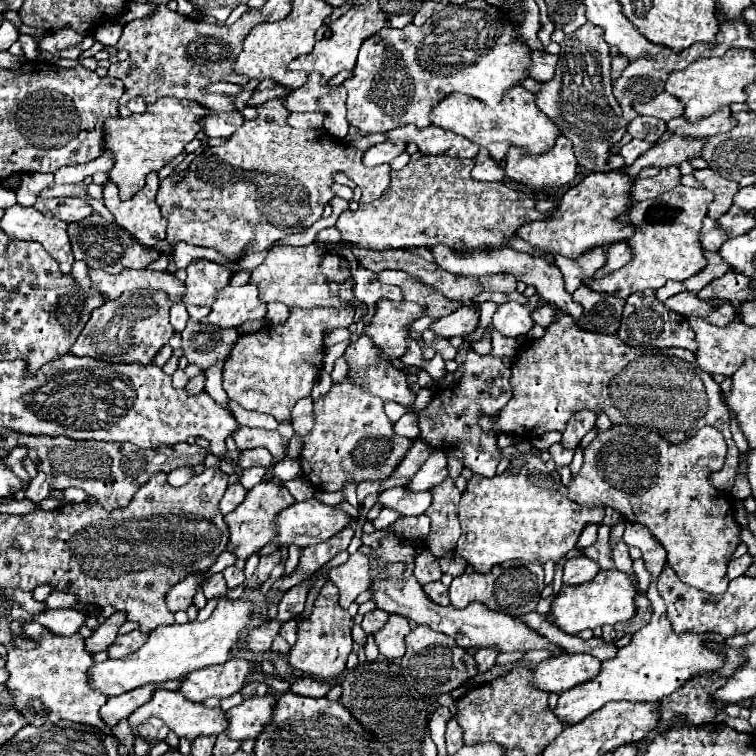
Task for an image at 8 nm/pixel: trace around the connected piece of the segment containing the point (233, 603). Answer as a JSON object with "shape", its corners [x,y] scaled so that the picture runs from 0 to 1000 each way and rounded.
{"shape":[[[325,791],[291,794],[280,815],[270,823],[257,820],[246,825],[209,828],[198,836],[193,852],[177,865],[169,865],[156,873],[143,870],[138,876],[124,878],[116,886],[116,905],[122,913],[130,913],[138,921],[156,921],[193,905],[214,905],[214,902],[241,897],[249,889],[262,884],[296,878],[304,870],[304,860],[312,852],[317,833],[328,825],[333,807],[336,807],[336,799],[328,796]]]}

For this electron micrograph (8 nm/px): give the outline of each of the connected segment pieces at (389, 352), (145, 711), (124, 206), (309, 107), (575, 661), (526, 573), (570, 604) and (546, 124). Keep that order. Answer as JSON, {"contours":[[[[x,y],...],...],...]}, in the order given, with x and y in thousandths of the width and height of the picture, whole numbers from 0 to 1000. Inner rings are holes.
{"contours":[[[[500,397],[495,405],[495,418],[489,429],[481,431],[481,444],[487,444],[503,463],[505,476],[529,474],[537,466],[540,429],[561,415],[561,407],[550,399],[524,399]]],[[[204,913],[201,923],[188,931],[183,937],[183,942],[172,944],[169,947],[169,958],[175,966],[180,966],[185,958],[190,958],[198,947],[206,947],[212,952],[220,955],[220,960],[235,974],[235,976],[246,976],[246,979],[259,979],[262,974],[270,974],[270,971],[283,971],[288,974],[294,968],[294,963],[299,963],[299,950],[296,950],[296,942],[291,937],[272,937],[270,931],[259,931],[259,929],[251,929],[246,926],[238,915],[230,915],[230,913]]],[[[201,228],[193,233],[190,249],[169,266],[159,265],[151,242],[143,238],[143,243],[138,246],[138,272],[151,283],[153,296],[167,302],[190,325],[206,325],[212,317],[220,315],[222,294],[206,272],[210,245],[209,230]]],[[[418,95],[407,98],[407,106],[399,116],[384,119],[376,130],[376,143],[381,143],[384,148],[426,148],[431,151],[429,156],[429,172],[437,175],[444,183],[458,183],[460,177],[460,159],[458,159],[458,119],[452,114],[434,114],[434,111],[423,111],[423,101]]],[[[746,865],[717,873],[706,881],[704,907],[720,915],[749,915],[759,905],[786,897],[794,886],[794,873],[780,865]]],[[[672,741],[669,746],[659,746],[659,759],[611,759],[603,762],[595,772],[595,796],[603,804],[619,802],[622,796],[638,796],[653,810],[675,812],[675,815],[690,815],[704,807],[709,807],[709,799],[714,796],[714,786],[720,780],[720,751],[709,743],[688,743],[688,741]]],[[[796,754],[786,762],[786,767],[775,770],[775,772],[765,772],[765,775],[746,772],[730,794],[728,815],[733,817],[733,825],[743,836],[765,839],[775,831],[786,833],[799,825],[815,825],[815,823],[833,820],[833,815],[839,815],[839,810],[841,810],[839,788],[841,788],[841,780],[839,780],[836,765],[831,759],[825,759],[820,754]]],[[[690,114],[669,122],[669,127],[664,130],[664,138],[656,143],[648,143],[648,140],[638,138],[635,132],[616,127],[611,122],[598,122],[595,127],[590,127],[590,132],[585,132],[585,138],[577,138],[571,143],[569,156],[571,156],[574,167],[608,177],[608,180],[619,183],[622,188],[627,188],[638,196],[646,196],[648,209],[659,220],[667,220],[667,206],[669,206],[675,190],[693,193],[696,201],[701,201],[701,204],[717,204],[733,193],[733,185],[741,177],[741,172],[733,167],[733,161],[728,161],[706,138],[706,124],[693,119]]]]}

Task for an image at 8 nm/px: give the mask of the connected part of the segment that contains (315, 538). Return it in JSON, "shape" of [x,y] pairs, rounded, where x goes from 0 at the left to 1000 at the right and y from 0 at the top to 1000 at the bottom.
{"shape":[[[415,659],[392,664],[365,680],[365,706],[360,717],[368,722],[392,720],[405,725],[442,709],[442,704],[447,704],[458,688],[463,688],[458,677],[423,667]]]}

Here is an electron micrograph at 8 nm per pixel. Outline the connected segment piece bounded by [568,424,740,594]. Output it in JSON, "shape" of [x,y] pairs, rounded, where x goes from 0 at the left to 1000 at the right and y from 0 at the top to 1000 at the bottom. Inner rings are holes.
{"shape":[[[828,561],[810,563],[807,569],[788,577],[788,582],[772,595],[772,614],[765,630],[757,632],[751,643],[754,661],[762,661],[770,669],[807,669],[817,675],[831,690],[844,690],[854,696],[862,709],[878,722],[884,733],[884,749],[889,749],[897,765],[923,780],[937,786],[955,786],[963,778],[960,767],[960,746],[963,735],[979,720],[976,704],[979,696],[974,693],[971,683],[966,688],[966,664],[963,659],[950,651],[934,635],[934,624],[944,619],[955,619],[960,606],[960,585],[958,577],[942,566],[926,566],[926,571],[907,585],[886,587],[873,579],[868,571],[854,566],[836,566]]]}

